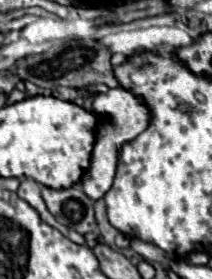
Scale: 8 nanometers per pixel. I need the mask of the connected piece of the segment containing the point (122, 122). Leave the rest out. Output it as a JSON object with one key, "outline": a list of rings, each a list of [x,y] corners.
{"outline":[[[120,85],[110,89],[108,93],[96,95],[92,109],[102,117],[108,115],[108,119],[104,119],[104,123],[98,125],[98,137],[92,151],[92,163],[90,163],[88,173],[82,177],[82,189],[84,193],[90,195],[90,199],[100,199],[112,187],[112,179],[116,175],[116,161],[118,161],[118,153],[122,145],[136,139],[136,135],[140,135],[148,127],[152,113],[140,97],[136,97],[130,89],[120,87]]]}

